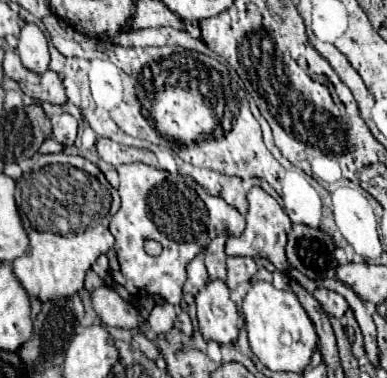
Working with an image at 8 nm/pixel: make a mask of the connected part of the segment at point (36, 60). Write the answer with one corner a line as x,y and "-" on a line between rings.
32,23
22,25
16,51
22,59
22,65
26,69
30,69
32,73
42,75
48,71
48,65
50,65
48,43
46,43
44,33
36,25
32,25

